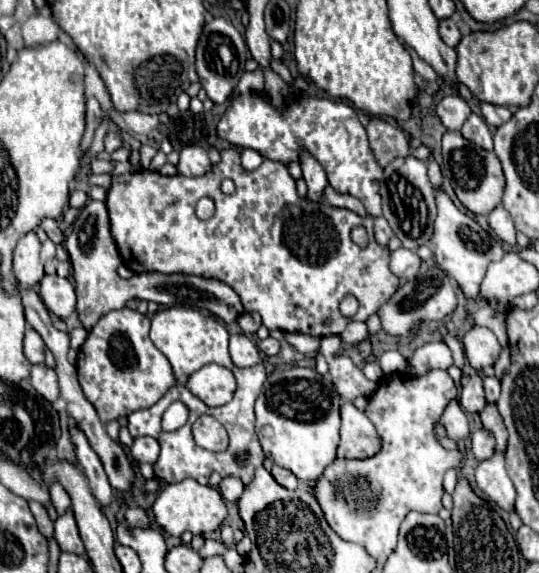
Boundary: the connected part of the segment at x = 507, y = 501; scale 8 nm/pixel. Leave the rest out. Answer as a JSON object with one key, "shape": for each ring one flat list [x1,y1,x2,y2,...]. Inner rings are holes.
{"shape":[[496,452,494,458,480,462,480,466,476,468,476,484,500,508,504,508,506,512,514,510,516,490,504,468,504,452]]}

